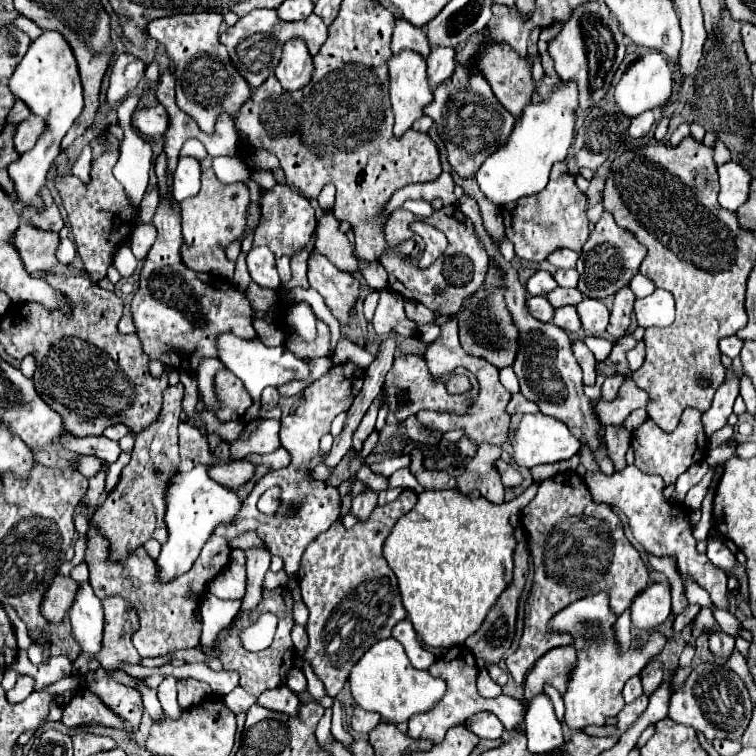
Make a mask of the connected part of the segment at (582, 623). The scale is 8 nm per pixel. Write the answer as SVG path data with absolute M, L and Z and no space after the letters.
M599 592L593 596L579 598L577 602L565 606L565 610L557 612L551 622L549 630L559 632L559 634L571 634L573 636L573 646L577 650L577 662L569 674L567 680L567 690L563 694L565 700L565 722L571 730L583 728L583 726L601 726L605 724L607 718L615 716L623 706L623 686L631 676L637 676L645 664L655 658L663 646L665 646L665 636L659 630L649 632L649 638L643 646L629 648L627 652L619 652L617 638L613 632L617 616L609 608L609 594Z

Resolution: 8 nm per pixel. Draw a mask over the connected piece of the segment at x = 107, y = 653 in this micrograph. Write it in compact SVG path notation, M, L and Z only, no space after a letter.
M109 596L103 600L105 626L103 626L103 644L97 654L99 664L105 668L117 668L121 662L137 664L141 656L137 654L131 634L137 632L139 618L135 608L122 597Z

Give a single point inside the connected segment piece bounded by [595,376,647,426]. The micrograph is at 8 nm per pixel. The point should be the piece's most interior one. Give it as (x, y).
(614, 412)

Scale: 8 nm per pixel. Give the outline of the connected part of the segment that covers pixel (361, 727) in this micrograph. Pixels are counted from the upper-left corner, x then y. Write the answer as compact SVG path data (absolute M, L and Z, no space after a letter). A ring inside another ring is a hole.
M355 706L353 710L353 718L351 718L351 728L355 732L361 732L361 734L367 734L369 730L373 730L373 726L377 726L381 720L379 714L373 714L373 712L367 712L367 710L361 710L359 706Z

